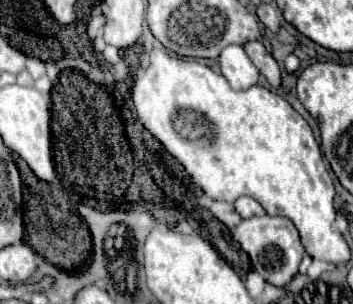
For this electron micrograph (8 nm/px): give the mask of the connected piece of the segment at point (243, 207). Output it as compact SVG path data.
M241 196L235 200L235 208L241 214L241 218L251 218L251 216L263 216L265 208L251 196Z

